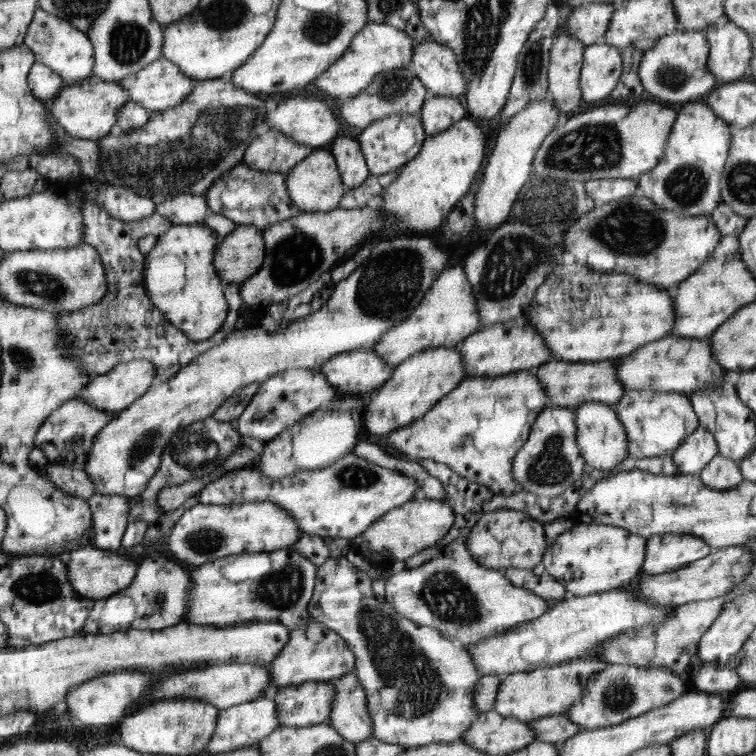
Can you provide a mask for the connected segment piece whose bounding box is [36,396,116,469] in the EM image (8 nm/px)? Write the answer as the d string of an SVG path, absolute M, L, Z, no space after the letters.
M80 396L65 402L51 414L36 434L36 446L46 456L48 462L62 465L69 469L82 469L91 455L91 448L99 432L106 426L116 413L105 411L91 405Z

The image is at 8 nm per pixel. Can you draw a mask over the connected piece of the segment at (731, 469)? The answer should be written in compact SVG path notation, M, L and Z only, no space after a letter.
M717 455L698 473L701 482L716 490L727 490L743 481L739 462Z

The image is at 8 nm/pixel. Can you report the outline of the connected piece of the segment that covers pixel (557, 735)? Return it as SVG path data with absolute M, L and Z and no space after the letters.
M555 715L526 723L535 732L535 740L560 744L581 732L581 728L568 720L568 716Z

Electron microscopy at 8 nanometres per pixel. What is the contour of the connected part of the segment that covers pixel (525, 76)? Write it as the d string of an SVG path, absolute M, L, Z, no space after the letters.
M553 3L548 5L545 15L538 21L534 30L530 33L523 49L518 55L518 64L515 72L514 84L511 85L510 94L503 106L504 114L500 114L501 128L517 113L523 111L528 103L539 101L548 94L548 69L550 49L553 45L554 36L559 28L561 19L560 10Z

